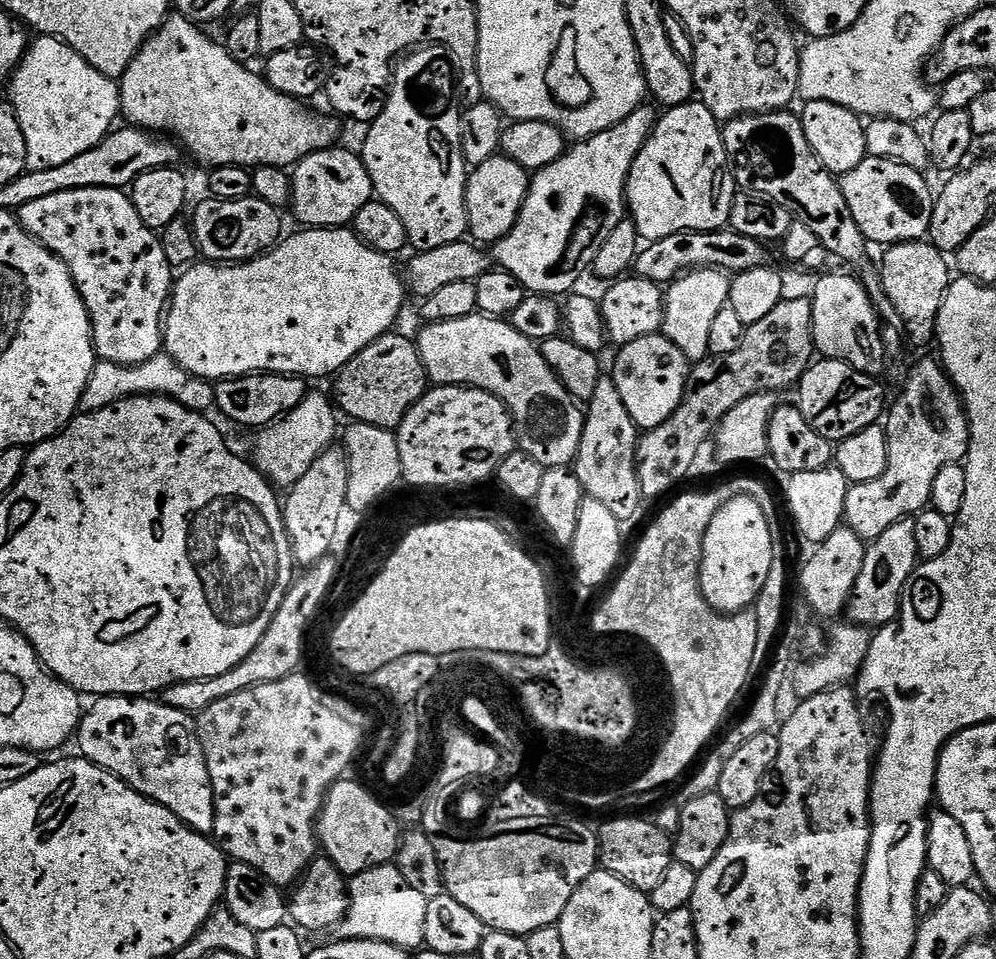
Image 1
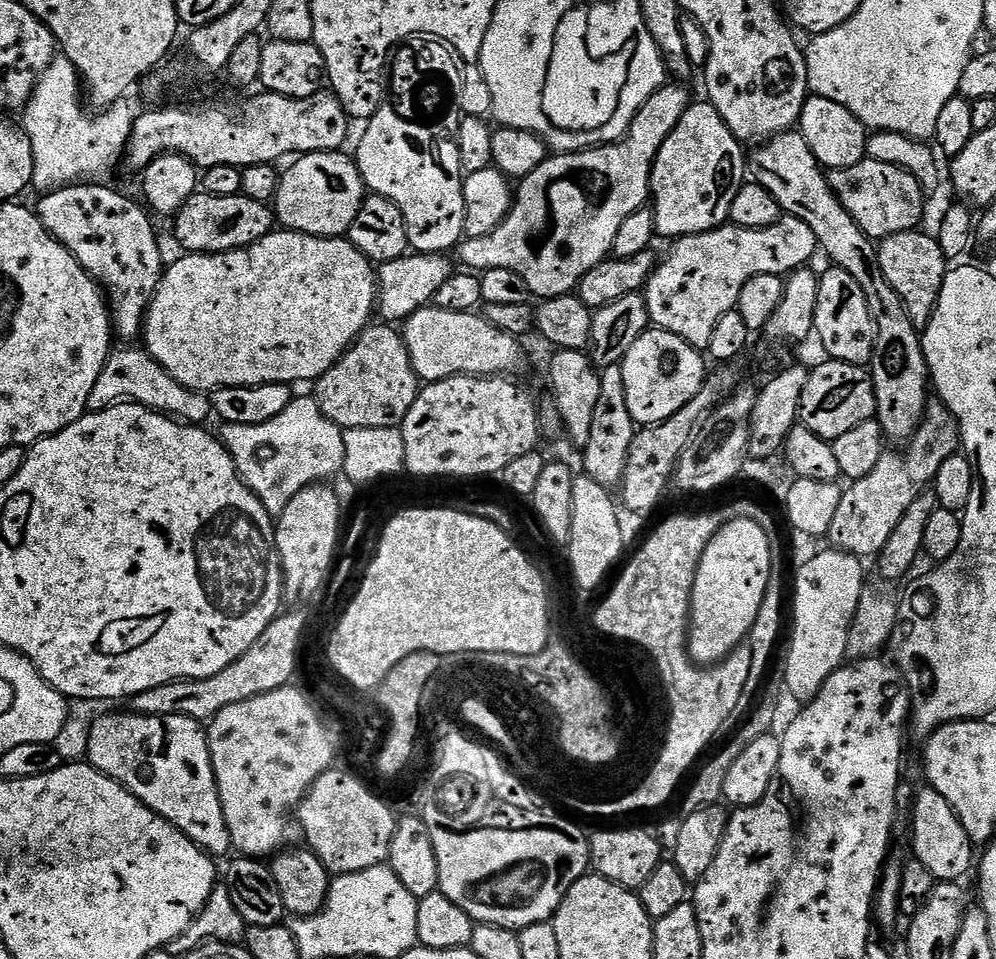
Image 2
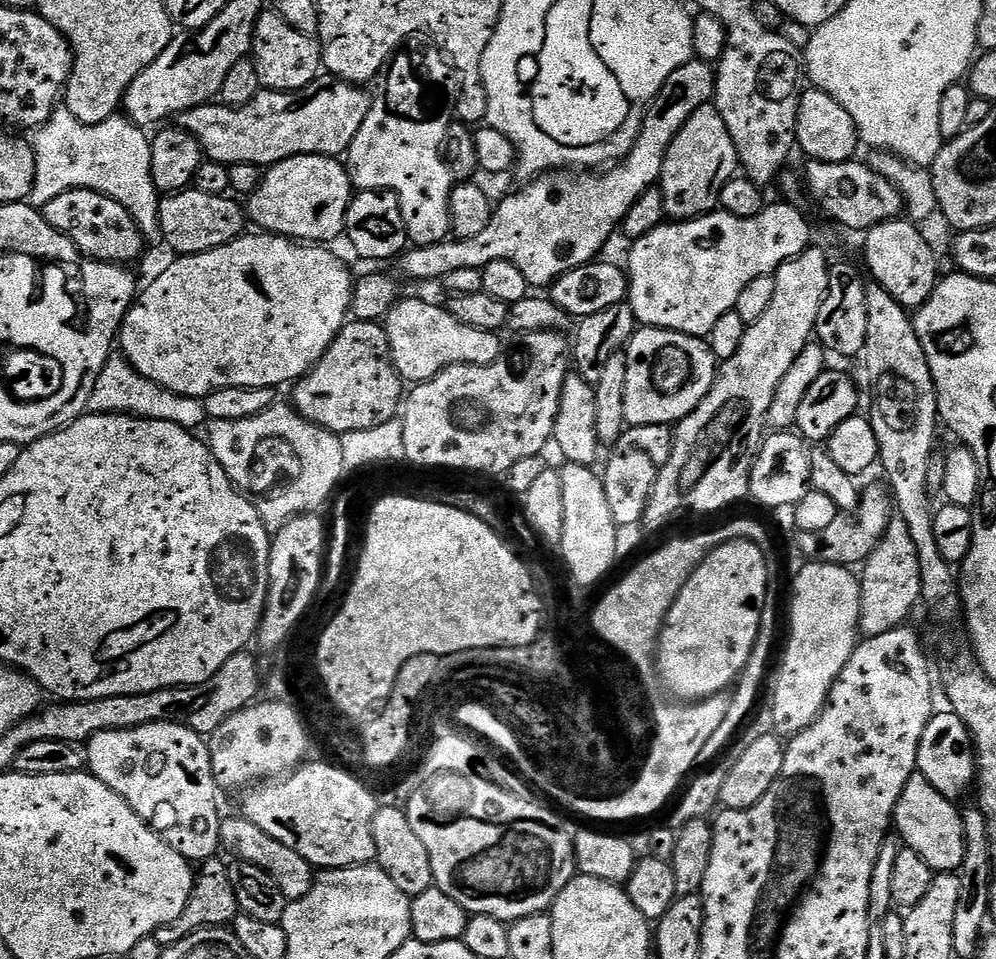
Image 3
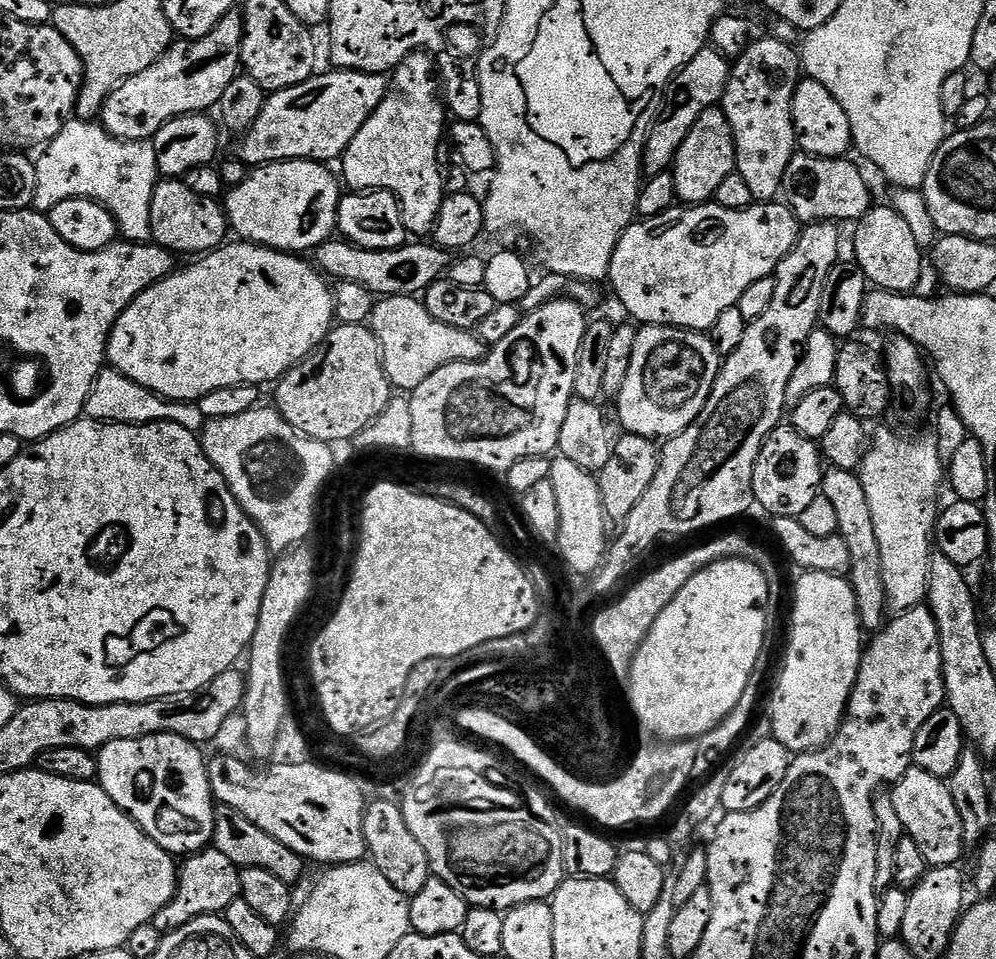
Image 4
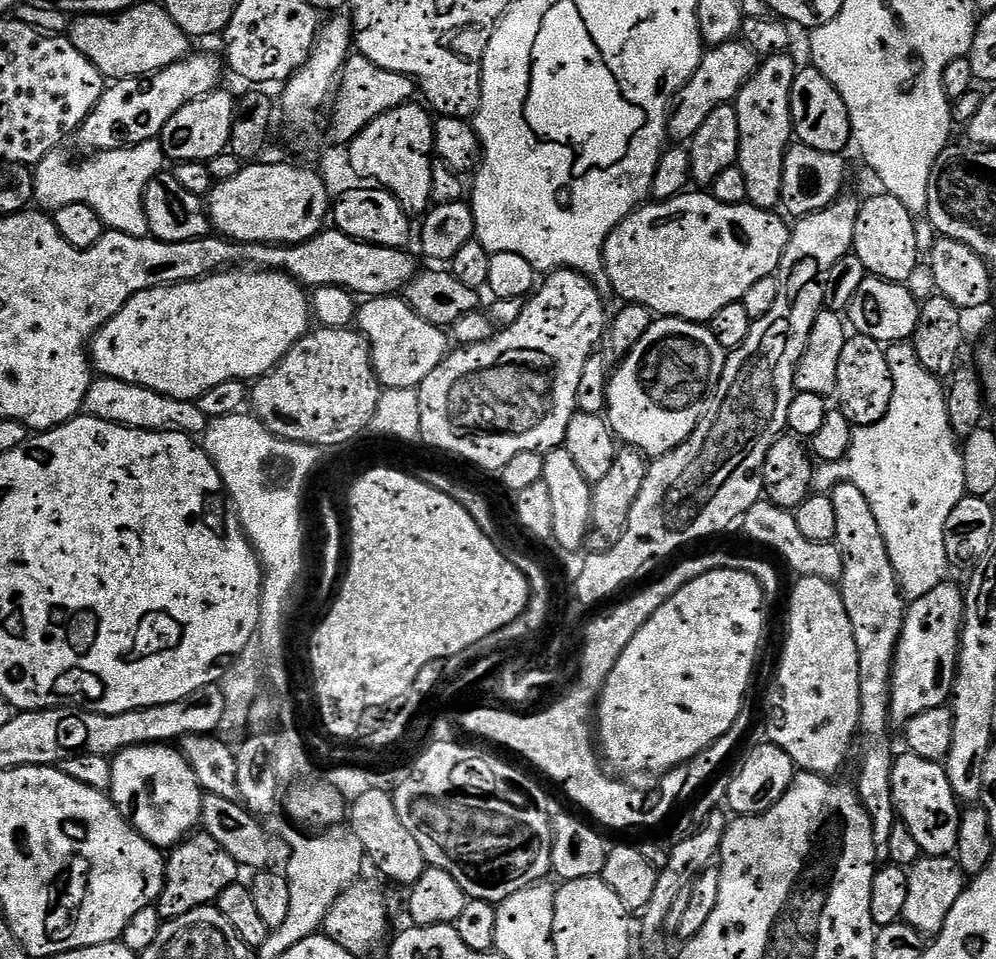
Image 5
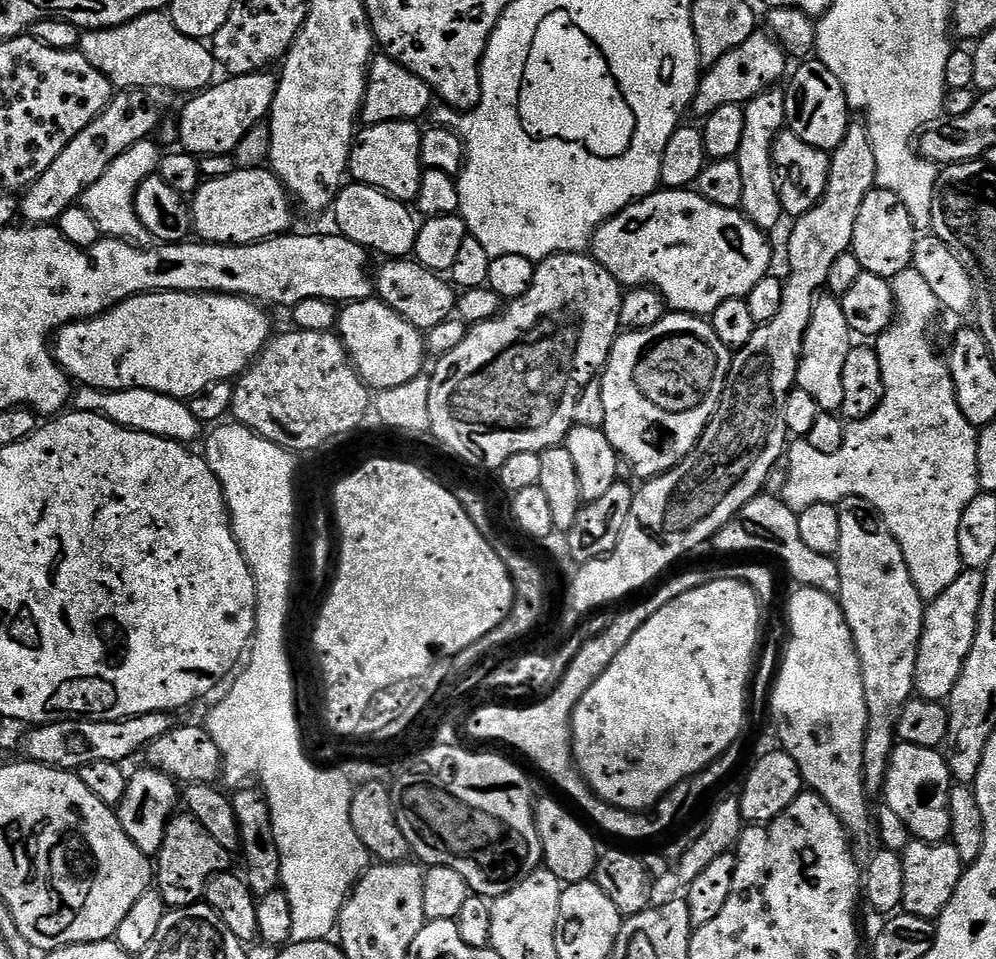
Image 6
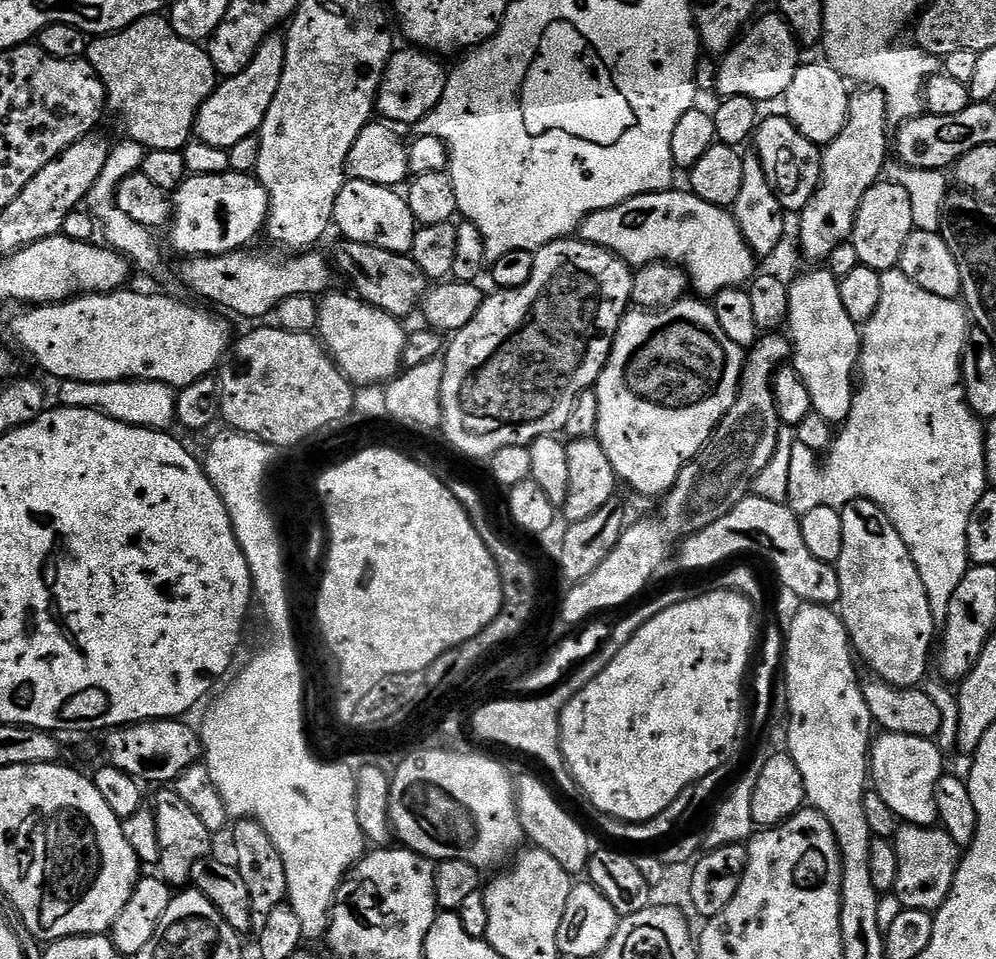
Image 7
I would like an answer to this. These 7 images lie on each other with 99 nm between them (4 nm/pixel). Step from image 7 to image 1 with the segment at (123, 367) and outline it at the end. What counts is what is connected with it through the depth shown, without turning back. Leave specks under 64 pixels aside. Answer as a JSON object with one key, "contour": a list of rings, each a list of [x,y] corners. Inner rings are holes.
{"contour":[[[345,226],[342,228],[309,228],[305,227],[304,232],[296,232],[291,236],[291,234],[285,235],[281,239],[280,243],[276,245],[275,248],[270,249],[270,251],[265,252],[263,256],[255,256],[252,260],[245,260],[239,264],[225,264],[223,262],[197,262],[181,271],[179,273],[178,279],[175,281],[174,287],[172,289],[172,299],[168,305],[168,310],[164,318],[164,347],[163,351],[174,358],[176,362],[188,372],[193,372],[195,376],[200,376],[203,380],[211,380],[213,382],[219,382],[222,380],[229,379],[234,376],[250,376],[253,374],[275,374],[277,376],[299,376],[301,378],[309,378],[308,376],[328,376],[331,377],[333,374],[339,373],[341,368],[345,368],[351,360],[357,356],[362,350],[366,350],[366,346],[370,346],[370,342],[374,342],[379,338],[379,336],[384,336],[387,332],[393,331],[396,319],[400,316],[400,311],[404,308],[404,292],[406,296],[406,280],[400,272],[396,269],[396,264],[391,255],[386,252],[379,252],[374,250],[370,245],[363,244],[360,241],[360,237],[356,235],[355,231],[351,227]]]}

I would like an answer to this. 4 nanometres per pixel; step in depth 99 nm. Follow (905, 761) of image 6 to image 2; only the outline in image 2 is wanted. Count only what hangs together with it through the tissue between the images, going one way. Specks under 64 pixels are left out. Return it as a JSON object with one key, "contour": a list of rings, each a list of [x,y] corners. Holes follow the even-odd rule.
{"contour":[[[924,786],[912,804],[912,848],[916,851],[913,852],[915,859],[920,860],[938,882],[960,882],[968,871],[973,871],[972,839],[966,834],[950,802],[946,802],[946,798],[942,798],[942,794],[938,794],[931,786]]]}

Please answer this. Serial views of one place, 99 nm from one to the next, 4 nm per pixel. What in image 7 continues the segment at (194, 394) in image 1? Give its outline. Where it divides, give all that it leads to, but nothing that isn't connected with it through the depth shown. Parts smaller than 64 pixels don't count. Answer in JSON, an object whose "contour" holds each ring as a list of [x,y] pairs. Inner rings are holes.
{"contour":[[[66,380],[59,387],[59,403],[66,408],[89,408],[123,424],[138,425],[141,428],[152,428],[156,431],[167,431],[175,425],[176,394],[167,384],[139,380],[119,380],[118,382]]]}

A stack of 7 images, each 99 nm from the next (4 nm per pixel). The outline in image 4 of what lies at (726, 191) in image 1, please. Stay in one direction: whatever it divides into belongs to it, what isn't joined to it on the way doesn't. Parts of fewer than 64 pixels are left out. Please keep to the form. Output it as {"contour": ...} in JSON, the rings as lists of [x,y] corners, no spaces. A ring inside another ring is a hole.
{"contour":[[[723,107],[707,108],[702,118],[694,122],[694,130],[686,134],[686,142],[682,142],[670,171],[676,187],[676,200],[681,205],[706,204],[715,197],[722,181],[736,171],[734,134]]]}

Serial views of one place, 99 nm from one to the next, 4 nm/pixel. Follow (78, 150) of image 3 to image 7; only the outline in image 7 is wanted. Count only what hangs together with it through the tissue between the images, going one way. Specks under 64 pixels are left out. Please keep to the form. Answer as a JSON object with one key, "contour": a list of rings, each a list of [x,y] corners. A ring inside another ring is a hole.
{"contour":[[[127,138],[121,139],[121,144],[111,145],[106,166],[102,166],[102,174],[98,174],[98,182],[88,191],[86,201],[87,211],[91,212],[96,218],[99,231],[104,232],[103,243],[111,248],[113,252],[119,252],[121,256],[128,257],[129,265],[134,266],[140,272],[152,272],[160,264],[160,248],[156,245],[153,233],[146,226],[138,226],[118,210],[116,195],[118,188],[130,174],[141,171],[144,166],[146,149],[138,142]]]}

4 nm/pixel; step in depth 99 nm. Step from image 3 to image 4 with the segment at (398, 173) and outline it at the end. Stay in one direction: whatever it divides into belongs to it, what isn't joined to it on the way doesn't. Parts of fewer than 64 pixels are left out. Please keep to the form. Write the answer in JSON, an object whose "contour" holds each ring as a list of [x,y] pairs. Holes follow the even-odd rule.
{"contour":[[[417,50],[415,52],[408,53],[405,56],[404,61],[396,67],[391,73],[390,83],[388,86],[388,93],[386,98],[378,106],[378,110],[374,110],[374,114],[370,114],[370,118],[366,122],[366,126],[362,126],[362,130],[358,130],[358,134],[354,134],[354,142],[350,142],[350,146],[342,157],[342,165],[344,164],[344,176],[342,172],[342,180],[345,185],[349,184],[349,189],[352,190],[383,190],[391,192],[400,202],[400,213],[402,214],[402,222],[406,226],[406,230],[409,234],[416,238],[424,238],[431,233],[433,226],[436,225],[436,219],[438,218],[438,210],[442,206],[442,202],[445,198],[444,180],[440,176],[440,167],[436,161],[436,151],[438,146],[442,142],[443,134],[446,132],[446,124],[444,128],[444,116],[446,117],[446,104],[442,99],[442,84],[441,81],[436,81],[436,64],[437,61],[433,59],[427,51]]]}

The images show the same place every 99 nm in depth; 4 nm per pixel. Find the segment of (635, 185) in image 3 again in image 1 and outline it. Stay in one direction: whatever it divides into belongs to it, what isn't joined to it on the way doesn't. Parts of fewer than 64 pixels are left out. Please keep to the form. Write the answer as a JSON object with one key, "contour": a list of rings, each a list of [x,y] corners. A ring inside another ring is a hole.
{"contour":[[[651,103],[641,104],[622,122],[610,126],[610,130],[602,130],[589,136],[587,140],[573,143],[573,148],[571,145],[564,155],[531,177],[516,225],[490,248],[493,261],[503,271],[514,274],[514,278],[518,278],[518,282],[522,282],[522,286],[529,293],[553,298],[563,297],[575,289],[572,287],[583,278],[584,271],[587,268],[589,271],[595,265],[602,246],[606,246],[606,238],[614,234],[614,230],[624,221],[629,211],[628,175],[638,154],[656,131],[658,112],[655,110],[657,111]]]}

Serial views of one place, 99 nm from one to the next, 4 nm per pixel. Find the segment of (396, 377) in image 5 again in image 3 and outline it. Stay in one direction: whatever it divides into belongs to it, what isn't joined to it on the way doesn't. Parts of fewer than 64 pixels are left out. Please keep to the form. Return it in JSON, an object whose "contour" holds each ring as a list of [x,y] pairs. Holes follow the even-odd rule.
{"contour":[[[401,299],[388,312],[383,325],[390,342],[392,364],[398,370],[400,379],[411,382],[413,385],[422,384],[425,380],[432,380],[439,372],[455,364],[490,364],[493,360],[500,359],[502,355],[502,344],[500,348],[499,340],[501,337],[497,333],[466,326],[462,322],[458,322],[458,318],[449,314],[447,307],[440,305],[439,308],[438,305],[427,304],[424,300]]]}

